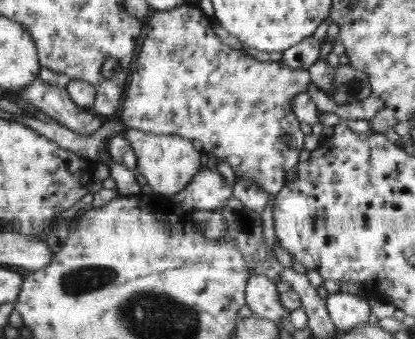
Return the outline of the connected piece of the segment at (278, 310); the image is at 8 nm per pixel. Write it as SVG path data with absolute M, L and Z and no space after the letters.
M249 274L246 285L246 305L251 308L253 315L278 322L281 317L289 317L290 312L279 302L280 293L276 283L263 274Z

